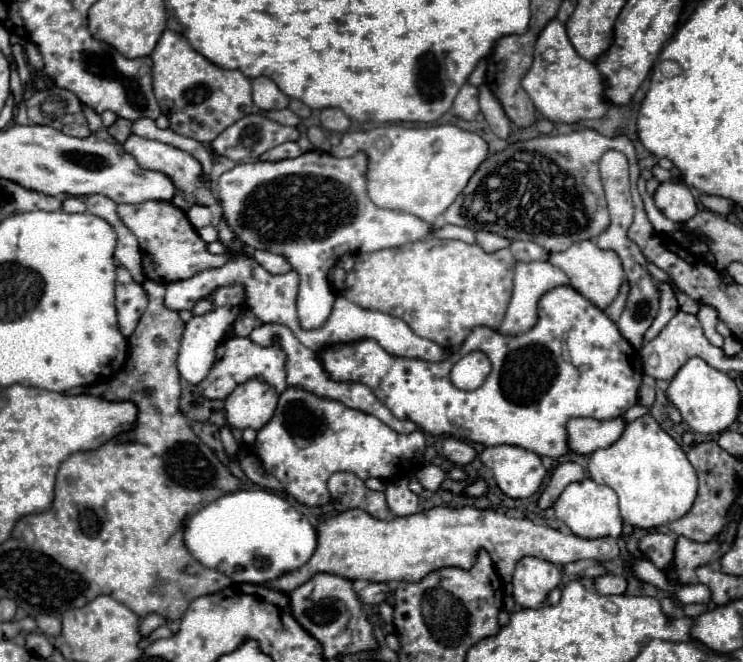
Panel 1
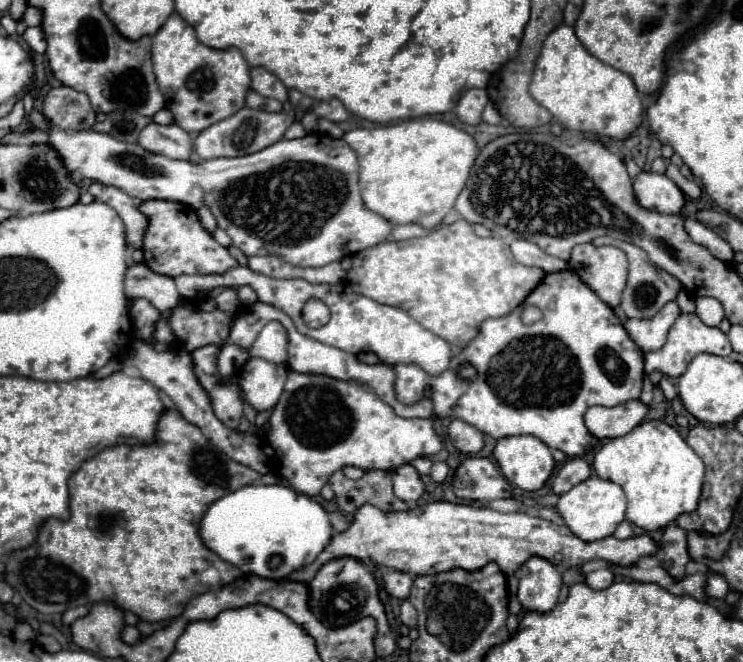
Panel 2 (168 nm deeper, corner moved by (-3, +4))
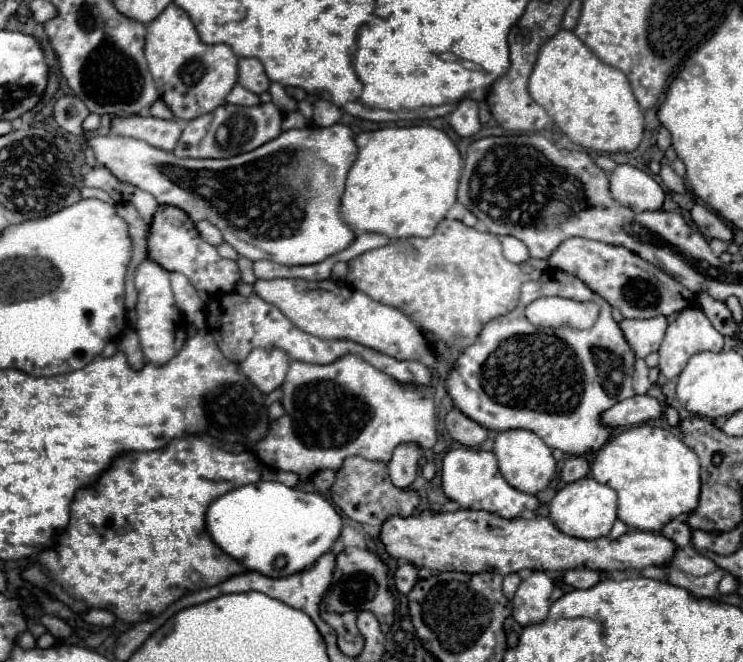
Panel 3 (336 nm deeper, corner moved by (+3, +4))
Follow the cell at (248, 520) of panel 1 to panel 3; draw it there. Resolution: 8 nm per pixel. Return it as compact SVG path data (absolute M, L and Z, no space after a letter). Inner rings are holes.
M280 482L240 486L216 498L206 512L206 528L216 546L248 570L280 578L308 570L340 536L342 518L316 492L288 488Z

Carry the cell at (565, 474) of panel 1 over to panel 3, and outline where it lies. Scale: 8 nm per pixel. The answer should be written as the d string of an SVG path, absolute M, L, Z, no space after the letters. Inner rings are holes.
M572 456L564 462L562 470L560 470L560 478L564 482L576 482L580 478L584 478L588 474L588 460L582 458L582 456Z

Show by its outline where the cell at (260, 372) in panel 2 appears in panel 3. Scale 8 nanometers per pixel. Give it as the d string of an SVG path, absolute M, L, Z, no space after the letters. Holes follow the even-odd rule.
M256 348L244 362L240 362L240 370L262 394L270 394L284 382L288 364L290 358L286 352L278 348Z

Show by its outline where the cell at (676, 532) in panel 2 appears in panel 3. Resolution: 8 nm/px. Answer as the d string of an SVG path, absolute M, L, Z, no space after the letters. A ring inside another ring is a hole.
M680 518L668 522L664 528L662 528L662 536L666 536L668 540L672 540L678 548L684 548L690 544L690 534L692 530L688 528L688 524Z

